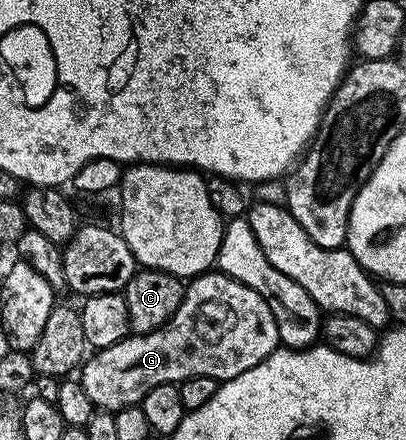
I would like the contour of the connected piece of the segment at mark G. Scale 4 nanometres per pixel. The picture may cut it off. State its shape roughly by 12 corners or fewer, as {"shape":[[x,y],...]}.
{"shape":[[221,271],[187,284],[168,323],[91,354],[95,408],[156,385],[218,383],[280,344],[265,299]]}

